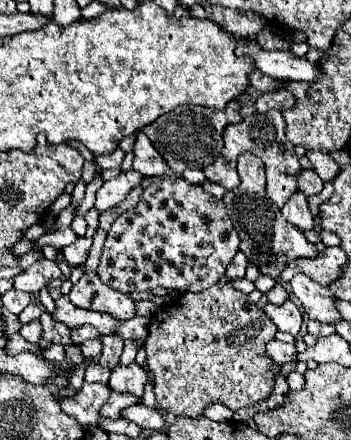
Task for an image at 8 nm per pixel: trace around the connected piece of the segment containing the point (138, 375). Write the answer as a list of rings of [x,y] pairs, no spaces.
[[[131,363],[131,365],[117,365],[111,371],[111,379],[109,379],[109,387],[113,391],[129,391],[137,397],[143,395],[143,387],[147,381],[147,373],[139,363]]]

